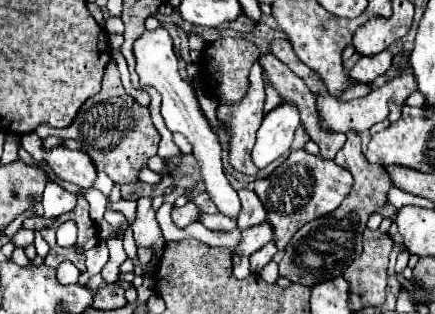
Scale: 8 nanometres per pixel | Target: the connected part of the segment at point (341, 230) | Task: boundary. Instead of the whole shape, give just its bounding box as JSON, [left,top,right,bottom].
[279,133,393,287]

